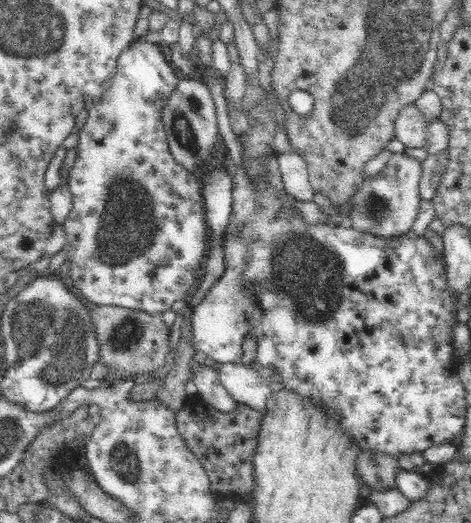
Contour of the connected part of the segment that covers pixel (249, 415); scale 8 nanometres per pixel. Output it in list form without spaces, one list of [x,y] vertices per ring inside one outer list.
[[[191,394],[189,401],[176,412],[176,424],[187,447],[204,465],[210,491],[219,501],[233,500],[237,503],[258,507],[258,471],[255,465],[255,453],[258,447],[259,433],[266,408],[254,408],[245,403],[235,402],[230,410],[221,410],[205,400],[201,394]]]

